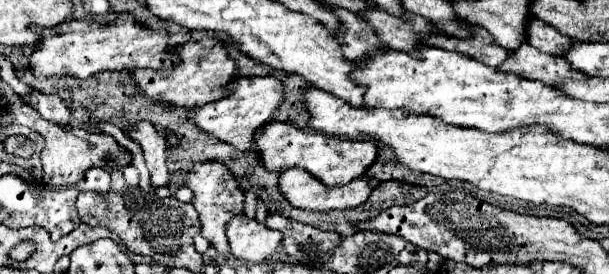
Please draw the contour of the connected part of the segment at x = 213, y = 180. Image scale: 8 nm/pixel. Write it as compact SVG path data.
M204 162L204 164L196 164L190 174L186 176L186 186L194 192L194 206L200 214L200 222L202 222L202 236L216 248L216 252L220 254L230 255L227 245L227 237L224 234L224 226L228 222L228 218L232 214L242 214L242 206L244 206L244 196L238 188L238 182L234 180L232 172L220 164L220 162Z

